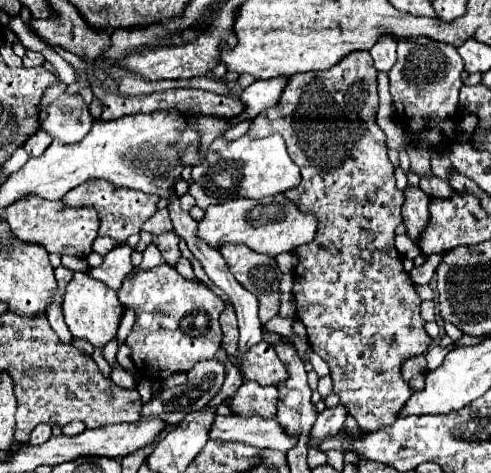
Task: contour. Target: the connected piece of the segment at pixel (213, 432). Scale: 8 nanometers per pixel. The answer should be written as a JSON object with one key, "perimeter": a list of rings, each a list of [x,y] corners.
{"perimeter":[[[216,415],[210,427],[210,439],[214,441],[236,441],[252,447],[268,447],[286,453],[294,445],[294,437],[282,433],[278,421],[258,419],[258,417],[240,417],[240,415]]]}

